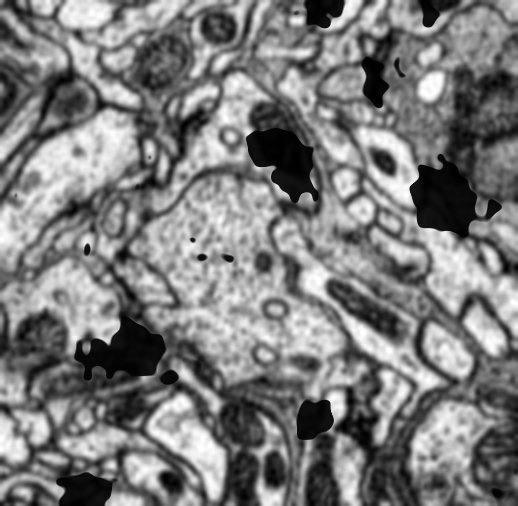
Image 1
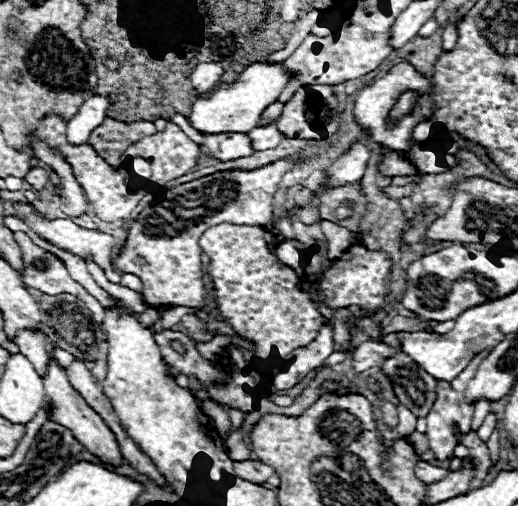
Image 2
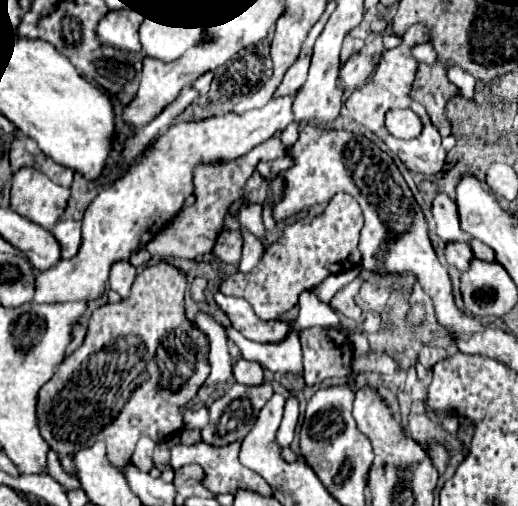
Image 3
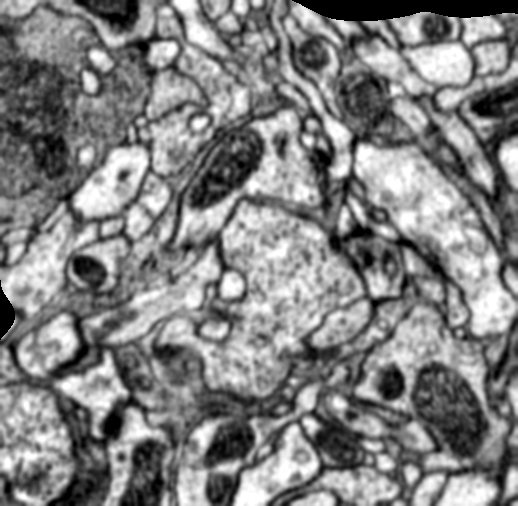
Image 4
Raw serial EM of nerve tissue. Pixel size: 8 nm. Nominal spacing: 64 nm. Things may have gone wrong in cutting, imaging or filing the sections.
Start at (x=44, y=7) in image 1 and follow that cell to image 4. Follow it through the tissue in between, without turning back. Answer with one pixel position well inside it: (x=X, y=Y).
(x=491, y=57)

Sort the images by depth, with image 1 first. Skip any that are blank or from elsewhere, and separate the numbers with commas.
1, 4, 2, 3

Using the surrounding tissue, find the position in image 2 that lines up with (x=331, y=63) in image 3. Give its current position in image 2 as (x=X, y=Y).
(x=68, y=234)

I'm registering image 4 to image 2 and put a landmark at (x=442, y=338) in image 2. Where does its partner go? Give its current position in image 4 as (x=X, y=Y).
(x=277, y=454)

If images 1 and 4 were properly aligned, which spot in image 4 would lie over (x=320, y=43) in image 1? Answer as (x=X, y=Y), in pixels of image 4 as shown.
(x=209, y=61)

